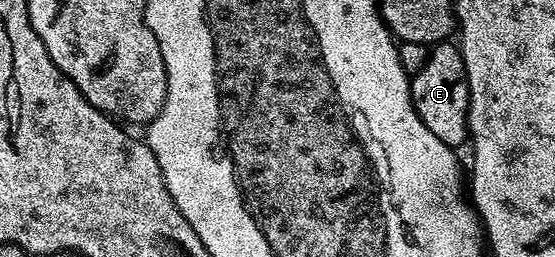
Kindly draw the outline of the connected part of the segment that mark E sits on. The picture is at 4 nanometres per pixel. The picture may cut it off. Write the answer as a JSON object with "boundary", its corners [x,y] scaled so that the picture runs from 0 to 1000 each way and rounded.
{"boundary":[[[816,163],[784,167],[773,187],[764,253],[739,311],[739,358],[750,440],[800,564],[813,580],[841,568],[847,541],[847,350],[832,202]]]}

